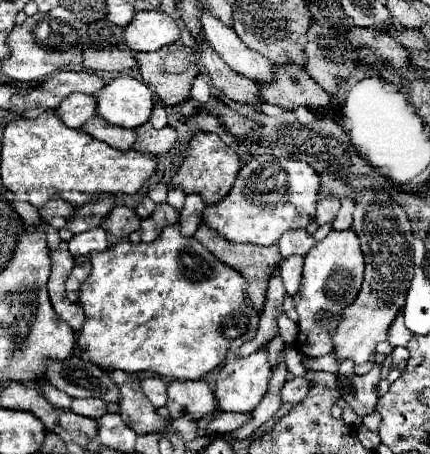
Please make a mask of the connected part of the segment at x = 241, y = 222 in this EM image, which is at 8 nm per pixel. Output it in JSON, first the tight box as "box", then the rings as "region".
{"box":[203,155,319,245],"region":[[[259,155],[239,171],[223,201],[205,205],[203,221],[229,241],[273,245],[285,231],[307,227],[309,219],[315,215],[317,191],[319,175],[305,161]]]}

